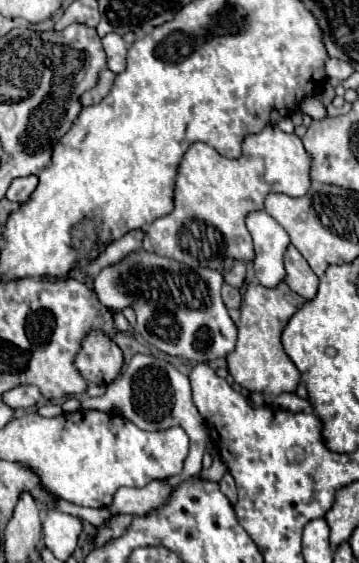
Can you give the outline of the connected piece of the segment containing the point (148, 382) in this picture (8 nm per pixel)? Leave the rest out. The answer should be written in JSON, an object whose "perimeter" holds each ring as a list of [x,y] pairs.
{"perimeter":[[[136,354],[130,360],[130,364],[124,366],[122,376],[106,386],[104,396],[100,396],[100,398],[88,396],[82,400],[82,408],[86,408],[86,410],[112,412],[114,406],[122,406],[122,416],[126,420],[134,422],[142,430],[164,430],[170,426],[184,428],[184,432],[190,438],[190,452],[184,462],[184,470],[180,474],[164,480],[170,486],[176,487],[188,476],[194,476],[202,470],[202,456],[204,456],[206,440],[208,440],[206,424],[192,402],[188,376],[184,376],[180,370],[176,370],[170,362],[154,358],[154,356],[146,356],[146,354]]]}

